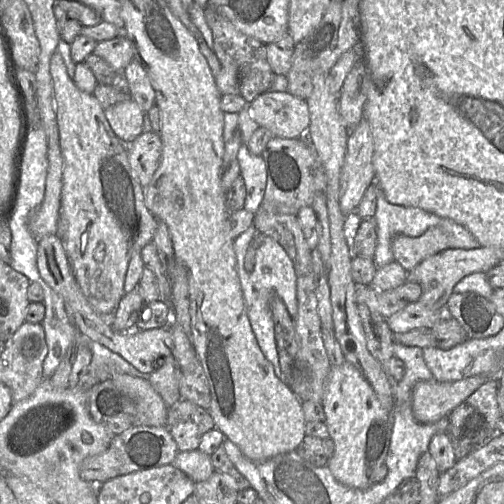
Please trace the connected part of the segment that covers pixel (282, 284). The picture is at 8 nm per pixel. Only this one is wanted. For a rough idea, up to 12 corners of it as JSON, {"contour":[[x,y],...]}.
{"contour":[[259,232],[234,240],[237,274],[257,343],[283,380],[269,299],[298,312],[296,274],[284,248],[266,235],[244,266]]}

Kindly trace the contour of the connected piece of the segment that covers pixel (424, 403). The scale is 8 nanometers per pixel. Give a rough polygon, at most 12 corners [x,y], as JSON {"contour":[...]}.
{"contour":[[487,379],[420,381],[412,389],[415,420],[432,424]]}

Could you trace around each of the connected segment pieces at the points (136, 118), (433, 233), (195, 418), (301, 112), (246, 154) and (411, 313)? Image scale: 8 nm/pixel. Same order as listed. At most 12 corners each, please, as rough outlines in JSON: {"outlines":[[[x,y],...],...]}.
{"outlines":[[[132,98],[104,114],[121,141],[143,133],[144,112]],[[431,227],[418,237],[398,234],[394,259],[407,272],[448,248],[448,236]],[[188,400],[168,408],[166,426],[181,452],[198,450],[215,428]],[[266,91],[248,106],[272,137],[307,138],[307,102]],[[241,144],[237,153],[246,188],[244,208],[256,214],[267,174],[261,156]],[[416,301],[386,318],[390,330],[432,328],[446,311]]]}

